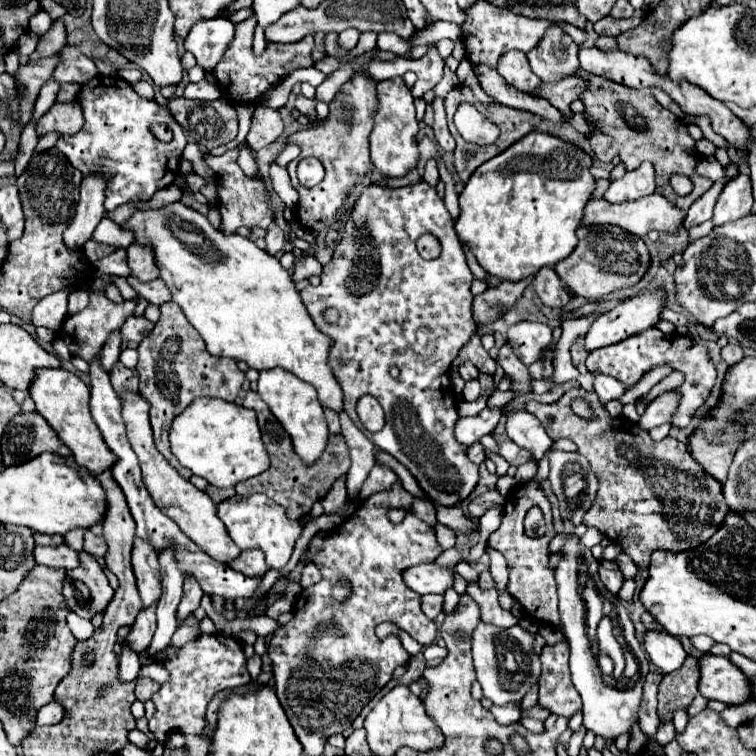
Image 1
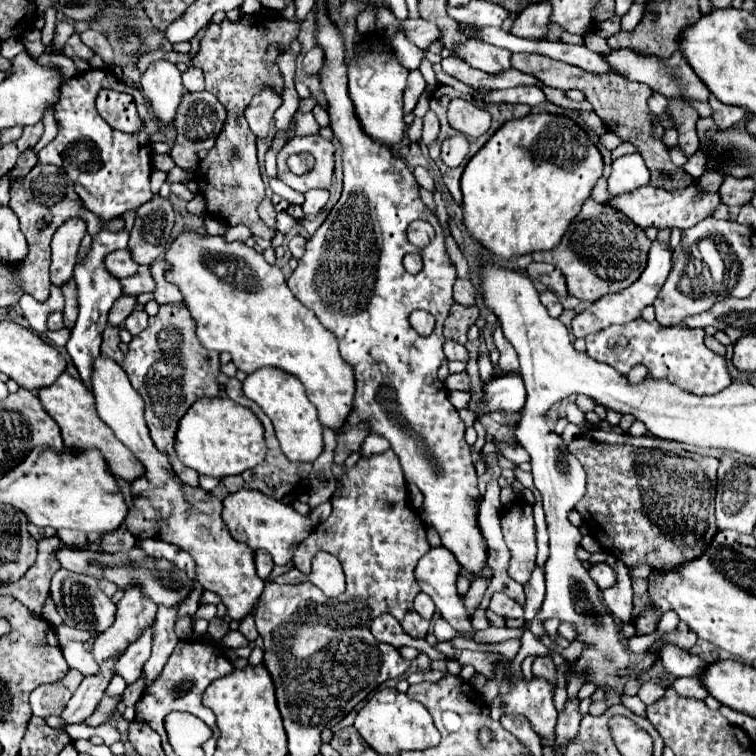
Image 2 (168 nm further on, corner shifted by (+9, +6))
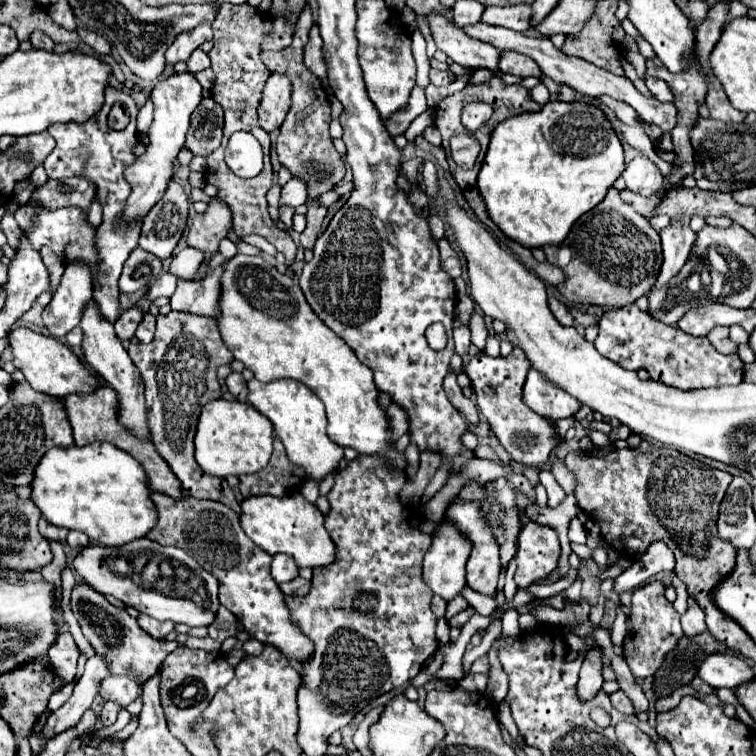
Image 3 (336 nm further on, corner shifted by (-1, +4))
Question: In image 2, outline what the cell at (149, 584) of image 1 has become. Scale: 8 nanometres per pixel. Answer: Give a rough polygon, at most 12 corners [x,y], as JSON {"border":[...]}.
{"border":[[125,590],[115,624],[95,638],[101,664],[123,654],[155,622],[157,606]]}

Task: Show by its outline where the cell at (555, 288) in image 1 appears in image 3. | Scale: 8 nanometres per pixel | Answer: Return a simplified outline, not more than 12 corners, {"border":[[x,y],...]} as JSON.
{"border":[[549,298],[549,308],[553,316],[563,326],[573,326],[571,308]]}

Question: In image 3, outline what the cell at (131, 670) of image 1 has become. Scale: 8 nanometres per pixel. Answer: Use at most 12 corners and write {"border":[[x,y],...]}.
{"border":[[105,702],[99,714],[101,726],[115,722],[121,706]]}

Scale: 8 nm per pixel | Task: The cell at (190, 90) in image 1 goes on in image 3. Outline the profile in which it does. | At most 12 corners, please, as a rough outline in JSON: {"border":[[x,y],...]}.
{"border":[[211,68],[197,72],[203,90],[211,90],[215,74]]}

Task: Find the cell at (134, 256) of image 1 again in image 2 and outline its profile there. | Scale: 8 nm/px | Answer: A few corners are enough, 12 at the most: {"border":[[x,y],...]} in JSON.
{"border":[[159,194],[135,216],[129,250],[153,264],[175,224],[169,198]]}

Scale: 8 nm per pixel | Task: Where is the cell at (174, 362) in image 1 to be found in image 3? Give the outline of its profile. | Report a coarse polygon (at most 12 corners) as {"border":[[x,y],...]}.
{"border":[[157,316],[129,356],[145,384],[151,440],[183,490],[239,512],[193,458],[201,408],[231,364],[217,322]]}

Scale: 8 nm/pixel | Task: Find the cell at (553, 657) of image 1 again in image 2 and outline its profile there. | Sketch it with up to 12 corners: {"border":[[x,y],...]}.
{"border":[[539,656],[533,664],[535,676],[549,676],[555,684],[553,660]]}

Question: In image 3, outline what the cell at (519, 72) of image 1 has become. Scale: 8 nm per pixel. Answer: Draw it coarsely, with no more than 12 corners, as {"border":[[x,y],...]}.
{"border":[[441,14],[427,20],[437,48],[473,70],[499,68],[501,50]]}

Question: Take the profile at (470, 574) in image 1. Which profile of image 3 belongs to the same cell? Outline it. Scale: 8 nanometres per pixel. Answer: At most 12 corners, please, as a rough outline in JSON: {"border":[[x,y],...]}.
{"border":[[457,596],[447,604],[445,618],[453,618],[469,604],[463,596]]}

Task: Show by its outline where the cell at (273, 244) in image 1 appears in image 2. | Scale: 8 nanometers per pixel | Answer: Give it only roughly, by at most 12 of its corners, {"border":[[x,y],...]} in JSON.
{"border":[[271,198],[261,200],[259,216],[263,222],[275,226],[275,208]]}

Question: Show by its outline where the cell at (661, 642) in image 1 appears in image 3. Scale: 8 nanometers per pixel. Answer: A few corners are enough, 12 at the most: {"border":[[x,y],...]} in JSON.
{"border":[[711,654],[697,678],[713,688],[737,688],[755,678],[747,660]]}

